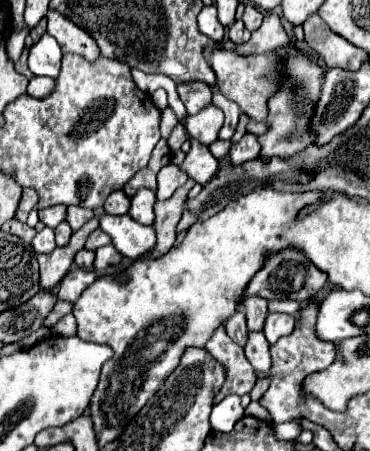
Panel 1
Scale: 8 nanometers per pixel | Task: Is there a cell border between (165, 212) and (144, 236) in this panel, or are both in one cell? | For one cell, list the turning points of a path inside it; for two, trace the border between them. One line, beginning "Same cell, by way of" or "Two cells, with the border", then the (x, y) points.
Two cells, with the border (141, 259), (143, 255), (146, 255), (148, 252), (151, 252), (156, 247), (157, 236), (153, 225)

